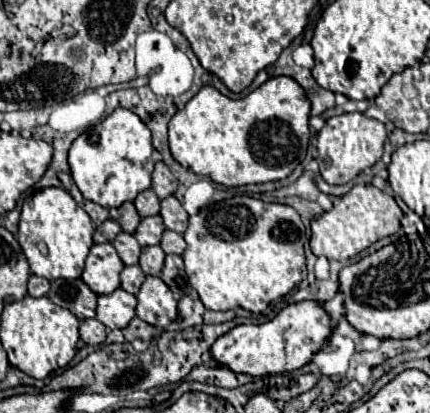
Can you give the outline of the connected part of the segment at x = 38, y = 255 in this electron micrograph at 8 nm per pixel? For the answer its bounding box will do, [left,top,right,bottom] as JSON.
[18,188,94,280]

